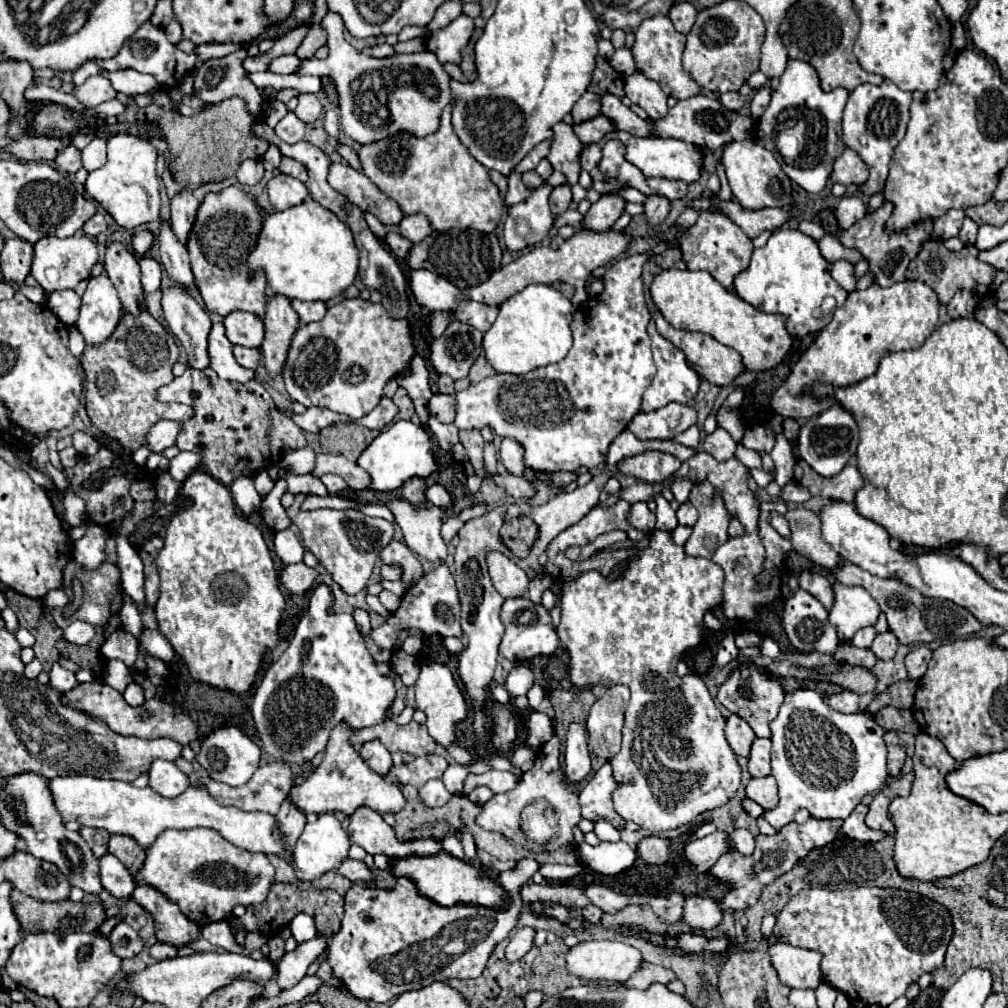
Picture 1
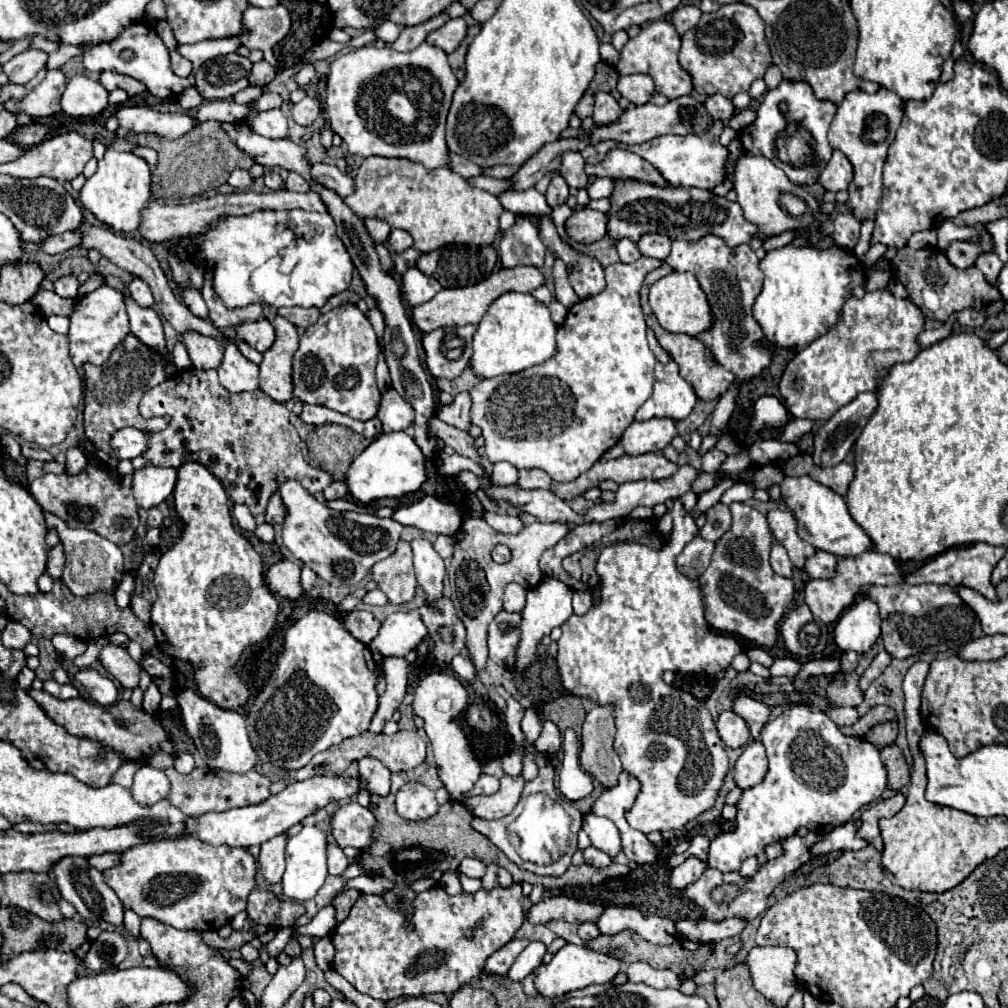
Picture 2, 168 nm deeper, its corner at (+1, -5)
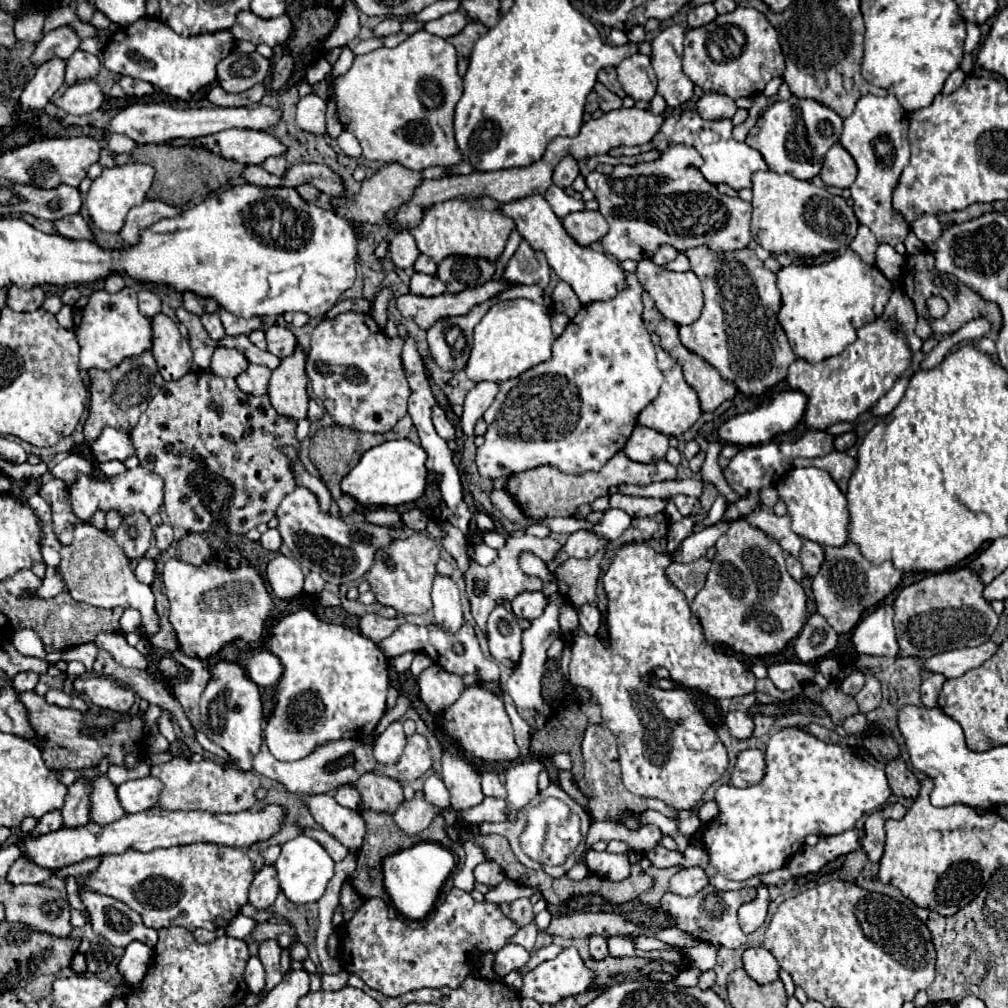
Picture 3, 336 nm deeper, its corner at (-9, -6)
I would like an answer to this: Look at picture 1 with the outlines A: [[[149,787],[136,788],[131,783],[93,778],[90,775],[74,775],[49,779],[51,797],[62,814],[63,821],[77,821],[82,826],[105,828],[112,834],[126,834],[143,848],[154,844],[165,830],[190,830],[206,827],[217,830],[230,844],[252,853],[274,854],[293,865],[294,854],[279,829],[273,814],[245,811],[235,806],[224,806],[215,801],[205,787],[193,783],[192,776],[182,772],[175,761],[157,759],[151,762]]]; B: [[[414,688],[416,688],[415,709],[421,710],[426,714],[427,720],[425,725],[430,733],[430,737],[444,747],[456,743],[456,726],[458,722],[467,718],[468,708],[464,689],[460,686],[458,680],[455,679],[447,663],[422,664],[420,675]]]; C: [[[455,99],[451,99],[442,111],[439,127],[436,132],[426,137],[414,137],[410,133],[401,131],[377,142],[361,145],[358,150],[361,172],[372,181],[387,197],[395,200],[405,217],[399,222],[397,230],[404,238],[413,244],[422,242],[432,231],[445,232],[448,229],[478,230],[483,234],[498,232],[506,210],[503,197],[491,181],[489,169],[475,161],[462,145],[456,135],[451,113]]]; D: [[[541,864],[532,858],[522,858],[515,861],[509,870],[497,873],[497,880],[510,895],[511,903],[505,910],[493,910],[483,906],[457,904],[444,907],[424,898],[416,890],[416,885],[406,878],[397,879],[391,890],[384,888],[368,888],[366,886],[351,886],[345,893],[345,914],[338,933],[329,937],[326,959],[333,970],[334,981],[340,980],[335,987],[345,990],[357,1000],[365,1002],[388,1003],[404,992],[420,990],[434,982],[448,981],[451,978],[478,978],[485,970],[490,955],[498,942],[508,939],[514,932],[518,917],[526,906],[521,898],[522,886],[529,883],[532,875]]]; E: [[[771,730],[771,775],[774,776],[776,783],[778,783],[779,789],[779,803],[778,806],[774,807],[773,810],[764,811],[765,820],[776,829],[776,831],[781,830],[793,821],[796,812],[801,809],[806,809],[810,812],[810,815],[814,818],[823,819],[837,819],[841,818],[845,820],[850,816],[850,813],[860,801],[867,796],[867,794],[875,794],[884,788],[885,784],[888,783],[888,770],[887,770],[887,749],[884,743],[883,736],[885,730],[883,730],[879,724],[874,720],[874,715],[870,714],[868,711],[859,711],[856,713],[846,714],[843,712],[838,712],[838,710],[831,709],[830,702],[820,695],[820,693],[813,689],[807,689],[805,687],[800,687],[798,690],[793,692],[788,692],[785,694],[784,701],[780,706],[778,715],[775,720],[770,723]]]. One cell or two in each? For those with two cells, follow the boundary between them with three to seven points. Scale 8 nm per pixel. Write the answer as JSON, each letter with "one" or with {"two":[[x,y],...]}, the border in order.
{"A":{"two":[[193,783],[175,797],[164,797],[149,787]]},"B":"one","C":{"two":[[405,216],[420,212],[427,218],[433,230]]},"D":"one","E":"one"}

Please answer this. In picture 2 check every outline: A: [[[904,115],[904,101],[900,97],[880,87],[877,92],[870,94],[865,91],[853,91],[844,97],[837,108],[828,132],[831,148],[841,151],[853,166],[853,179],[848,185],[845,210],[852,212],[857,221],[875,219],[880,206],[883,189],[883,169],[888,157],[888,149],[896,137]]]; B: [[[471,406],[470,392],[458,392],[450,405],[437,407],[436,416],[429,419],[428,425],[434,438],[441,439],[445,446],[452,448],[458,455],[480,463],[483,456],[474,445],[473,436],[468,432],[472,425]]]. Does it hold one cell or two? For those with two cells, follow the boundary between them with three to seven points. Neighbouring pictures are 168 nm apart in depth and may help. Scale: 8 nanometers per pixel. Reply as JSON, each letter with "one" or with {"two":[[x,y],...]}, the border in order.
{"A":"one","B":{"two":[[436,416],[449,425],[467,432]]}}

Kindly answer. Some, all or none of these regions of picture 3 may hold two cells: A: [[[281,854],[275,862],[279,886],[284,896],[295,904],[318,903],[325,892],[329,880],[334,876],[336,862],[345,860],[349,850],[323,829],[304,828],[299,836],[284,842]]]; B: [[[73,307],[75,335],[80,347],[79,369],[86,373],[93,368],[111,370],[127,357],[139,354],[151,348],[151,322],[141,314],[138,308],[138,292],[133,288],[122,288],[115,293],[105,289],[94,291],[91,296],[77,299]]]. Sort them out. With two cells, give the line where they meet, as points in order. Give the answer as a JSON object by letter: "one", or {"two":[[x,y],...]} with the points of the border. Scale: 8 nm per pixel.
{"A":{"two":[[302,833],[313,837],[335,863]]},"B":"one"}

